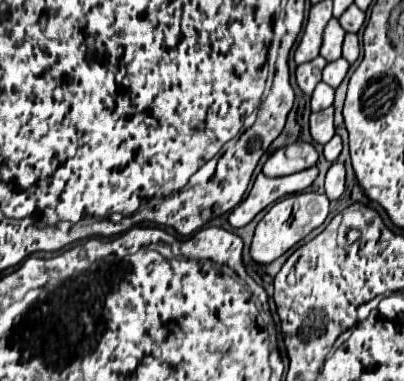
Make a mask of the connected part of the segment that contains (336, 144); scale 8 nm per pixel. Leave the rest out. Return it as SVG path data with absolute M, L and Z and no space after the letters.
M336 134L336 136L324 146L324 156L326 156L328 162L334 162L334 160L340 156L340 152L342 152L342 140L340 140L340 136Z

